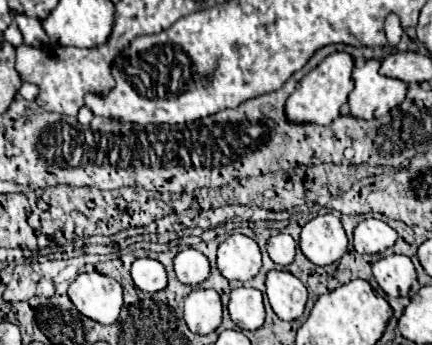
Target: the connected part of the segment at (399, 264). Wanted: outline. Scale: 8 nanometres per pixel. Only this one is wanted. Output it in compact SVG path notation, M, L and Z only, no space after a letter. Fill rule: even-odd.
M386 254L374 264L374 278L388 296L408 296L416 284L416 268L408 256Z

